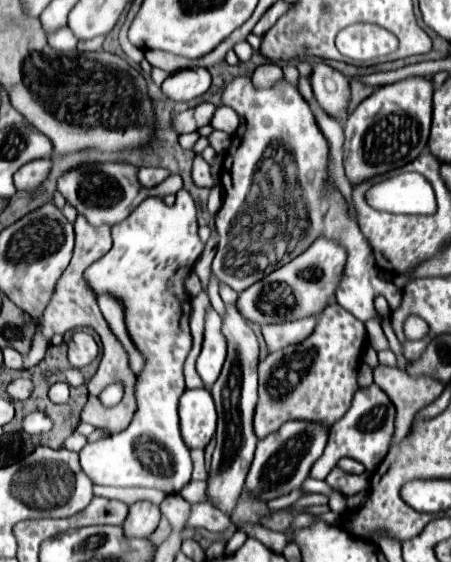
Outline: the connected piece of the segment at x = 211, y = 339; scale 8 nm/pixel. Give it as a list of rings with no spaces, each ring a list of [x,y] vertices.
[[[208,310],[204,344],[202,344],[202,352],[198,356],[198,362],[196,362],[196,370],[208,390],[216,382],[216,378],[222,370],[224,358],[226,358],[226,338],[224,338],[220,326],[222,326],[222,318],[218,316],[218,312]]]

